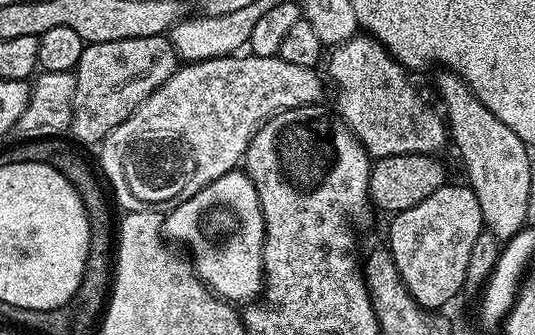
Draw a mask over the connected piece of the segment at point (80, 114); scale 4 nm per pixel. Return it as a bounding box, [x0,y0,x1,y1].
[70,36,178,147]

